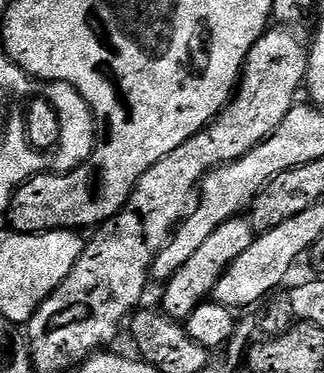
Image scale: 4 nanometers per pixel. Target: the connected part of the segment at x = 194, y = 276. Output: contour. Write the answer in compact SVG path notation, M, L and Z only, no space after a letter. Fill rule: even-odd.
M243 215L222 222L222 226L218 226L214 230L214 234L210 234L210 238L206 238L206 242L202 242L201 248L186 261L186 266L182 266L182 270L174 273L163 285L162 311L164 315L181 322L187 321L188 315L215 293L218 282L226 274L228 267L256 241L257 235L256 229L252 227L251 219L245 218Z

